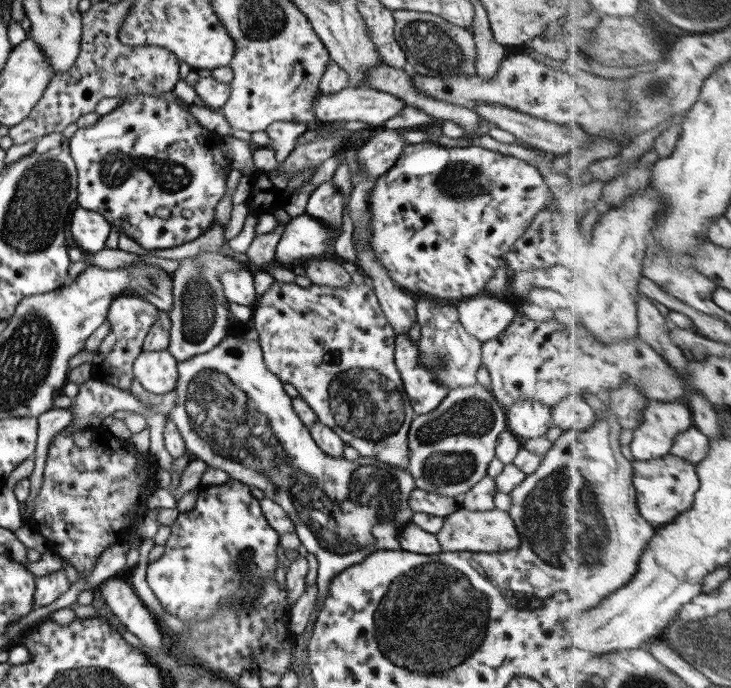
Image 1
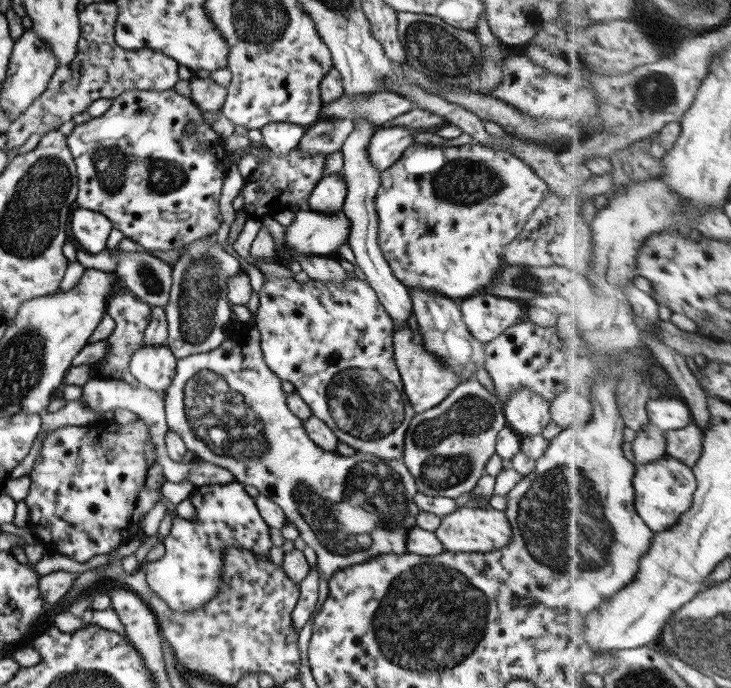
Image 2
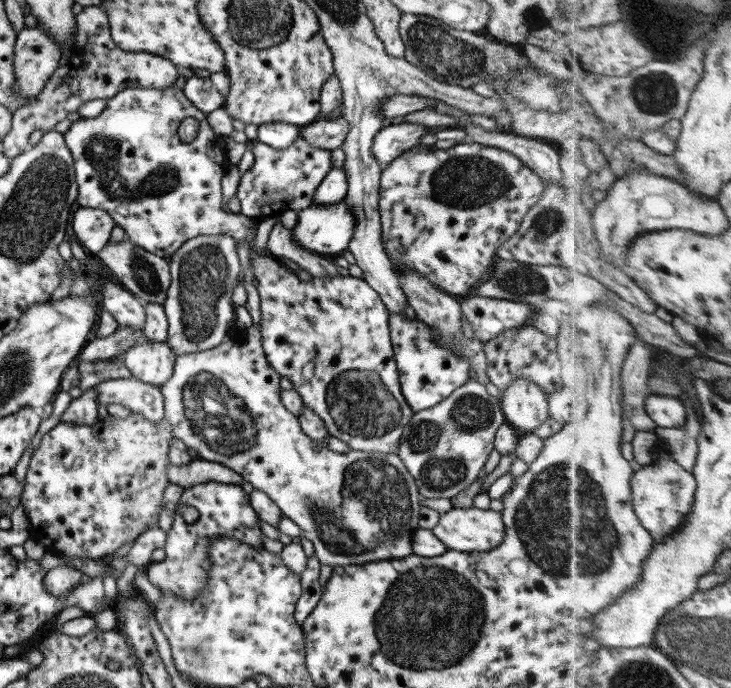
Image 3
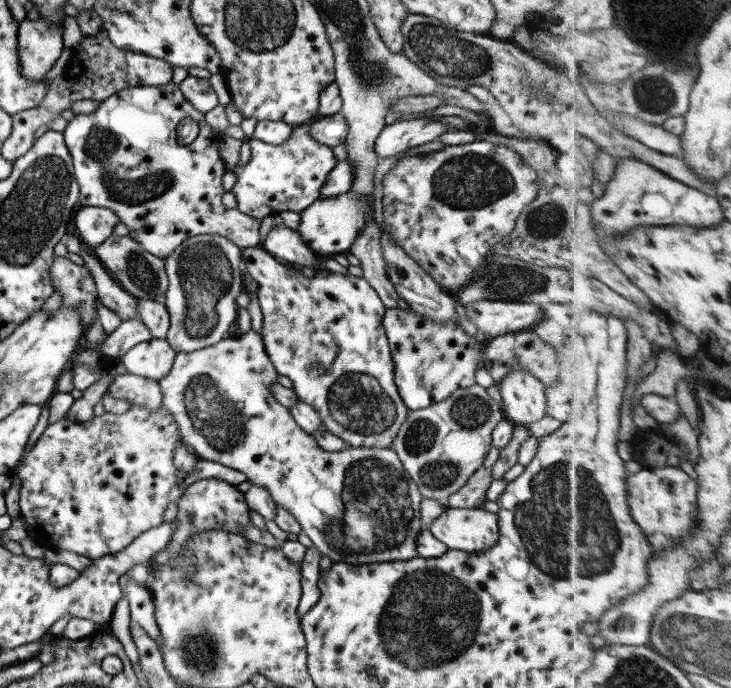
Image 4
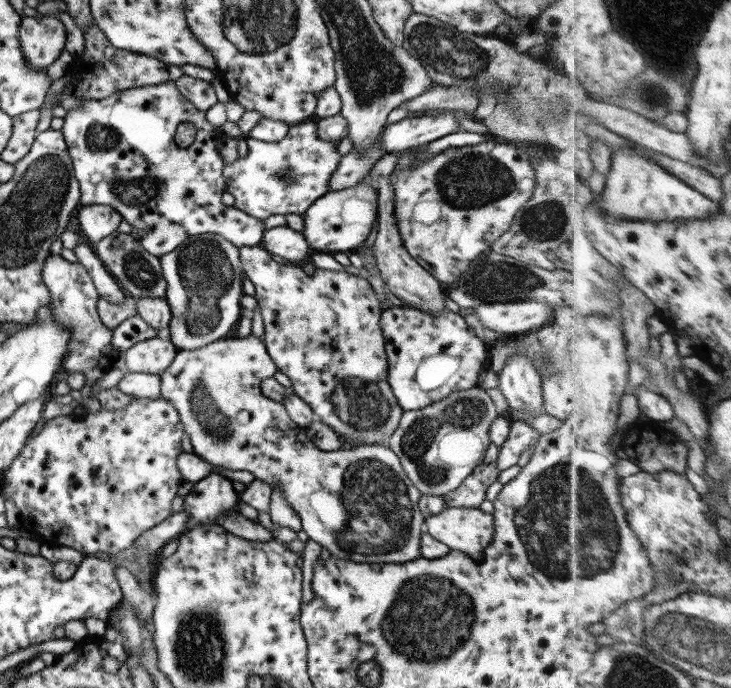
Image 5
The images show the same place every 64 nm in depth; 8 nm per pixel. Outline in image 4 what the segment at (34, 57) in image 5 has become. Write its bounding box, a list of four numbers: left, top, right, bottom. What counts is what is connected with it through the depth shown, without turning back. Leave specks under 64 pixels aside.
[16,19,62,82]

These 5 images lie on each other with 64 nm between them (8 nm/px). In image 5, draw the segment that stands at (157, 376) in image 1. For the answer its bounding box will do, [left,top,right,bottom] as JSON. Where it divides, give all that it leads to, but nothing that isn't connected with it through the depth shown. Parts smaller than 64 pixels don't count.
[121,336,176,375]

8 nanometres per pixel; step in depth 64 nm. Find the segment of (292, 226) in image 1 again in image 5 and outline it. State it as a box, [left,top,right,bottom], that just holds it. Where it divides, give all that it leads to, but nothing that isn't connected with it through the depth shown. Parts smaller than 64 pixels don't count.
[301,176,378,254]

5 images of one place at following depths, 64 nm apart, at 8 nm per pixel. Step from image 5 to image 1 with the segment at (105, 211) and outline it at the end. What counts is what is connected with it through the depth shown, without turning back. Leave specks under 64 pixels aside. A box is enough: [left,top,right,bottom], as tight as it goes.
[69,206,112,253]

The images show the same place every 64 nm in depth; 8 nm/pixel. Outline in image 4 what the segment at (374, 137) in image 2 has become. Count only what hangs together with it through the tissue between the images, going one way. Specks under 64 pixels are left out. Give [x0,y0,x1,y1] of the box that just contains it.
[374,118,452,160]

